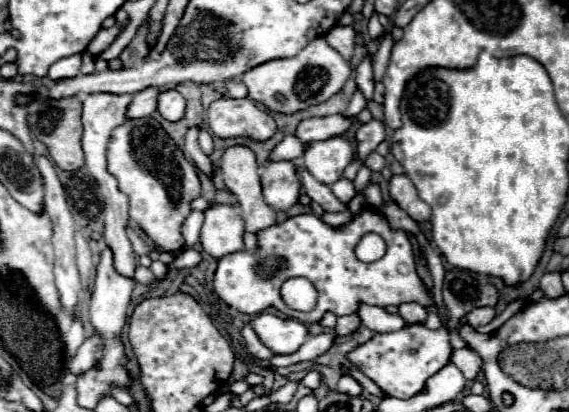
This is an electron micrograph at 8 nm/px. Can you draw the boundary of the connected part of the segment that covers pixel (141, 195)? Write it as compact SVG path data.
M152 117L130 119L112 131L108 143L108 171L118 179L118 189L130 199L130 221L134 221L162 251L180 253L184 247L182 223L192 213L190 203L200 195L196 167L184 157Z

